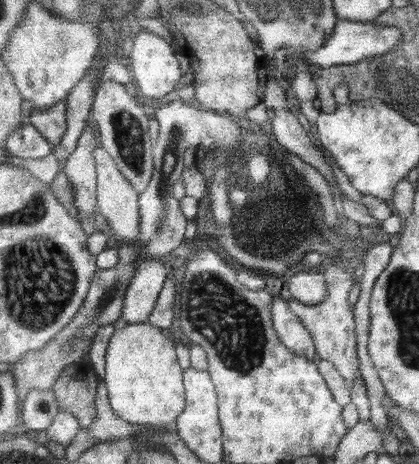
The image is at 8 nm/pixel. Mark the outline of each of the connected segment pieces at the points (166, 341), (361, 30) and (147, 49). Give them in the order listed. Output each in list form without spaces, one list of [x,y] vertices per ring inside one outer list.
[[[150,322],[118,329],[110,342],[107,376],[114,411],[127,421],[148,427],[175,427],[187,409],[185,369],[180,365],[176,340],[169,331]]]
[[[337,19],[332,35],[324,41],[324,45],[316,50],[304,50],[301,53],[311,64],[311,69],[328,68],[334,64],[354,64],[366,56],[378,56],[378,54],[388,53],[396,43],[402,41],[402,32],[392,26],[376,26],[371,22],[354,22],[350,20]]]
[[[148,30],[134,36],[134,47],[131,55],[129,55],[130,65],[135,73],[136,85],[141,98],[148,101],[159,100],[168,96],[170,92],[174,92],[178,88],[180,81],[183,80],[184,72],[180,66],[180,60],[174,52],[176,46],[167,39],[162,38],[156,33]]]

